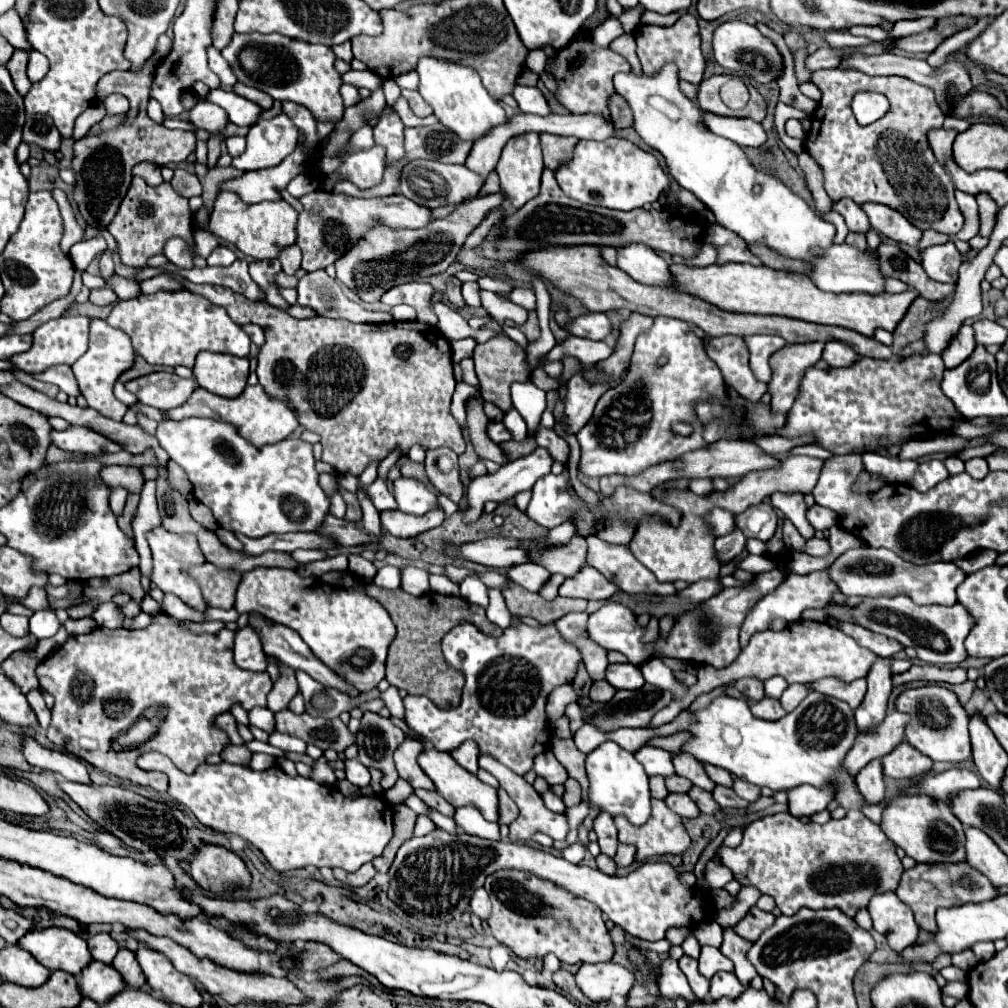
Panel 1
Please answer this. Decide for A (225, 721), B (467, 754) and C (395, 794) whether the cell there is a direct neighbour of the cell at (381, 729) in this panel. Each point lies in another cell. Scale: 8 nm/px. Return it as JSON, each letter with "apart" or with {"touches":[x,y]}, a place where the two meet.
{"A":"apart","B":"apart","C":{"touches":[392,785]}}

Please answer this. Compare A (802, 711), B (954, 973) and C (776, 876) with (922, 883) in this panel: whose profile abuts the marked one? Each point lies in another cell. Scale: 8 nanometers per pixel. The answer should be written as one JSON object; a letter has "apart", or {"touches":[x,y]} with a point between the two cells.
{"A":"apart","B":"apart","C":{"touches":[899,880]}}

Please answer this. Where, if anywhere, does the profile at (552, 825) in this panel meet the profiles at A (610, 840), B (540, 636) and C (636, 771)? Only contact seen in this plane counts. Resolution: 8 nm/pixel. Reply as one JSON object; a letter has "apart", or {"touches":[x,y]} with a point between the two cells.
{"A":"apart","B":{"touches":[502,763]},"C":{"touches":[567,819]}}

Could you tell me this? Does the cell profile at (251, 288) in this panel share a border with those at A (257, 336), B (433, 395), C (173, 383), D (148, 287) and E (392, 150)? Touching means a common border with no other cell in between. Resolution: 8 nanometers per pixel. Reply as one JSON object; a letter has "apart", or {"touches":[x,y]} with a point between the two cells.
{"A":"apart","B":{"touches":[216,285]},"C":"apart","D":{"touches":[154,276]},"E":"apart"}

